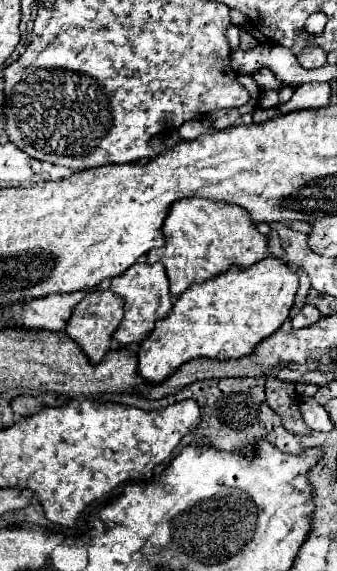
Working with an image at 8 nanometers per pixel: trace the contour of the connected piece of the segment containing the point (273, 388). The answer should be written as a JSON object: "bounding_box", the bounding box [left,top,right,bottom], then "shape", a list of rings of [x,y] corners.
{"bounding_box":[267,376,309,434],"shape":[[[275,376],[267,378],[267,404],[281,416],[283,426],[295,434],[307,434],[309,426],[303,422],[299,412],[299,398],[295,394],[293,382],[277,380]]]}

